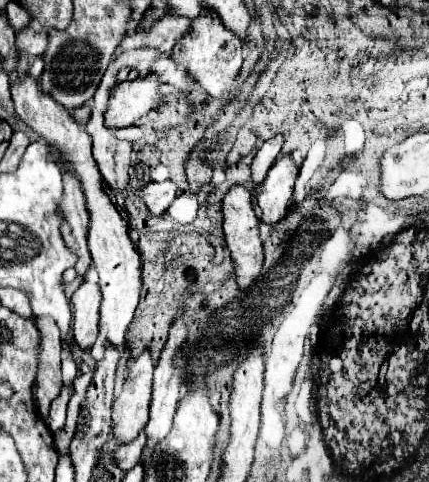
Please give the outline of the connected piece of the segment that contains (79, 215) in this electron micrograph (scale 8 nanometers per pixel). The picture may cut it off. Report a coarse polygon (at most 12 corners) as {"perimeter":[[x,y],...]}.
{"perimeter":[[64,177],[62,237],[78,253],[76,271],[90,267],[86,207],[78,181]]}

